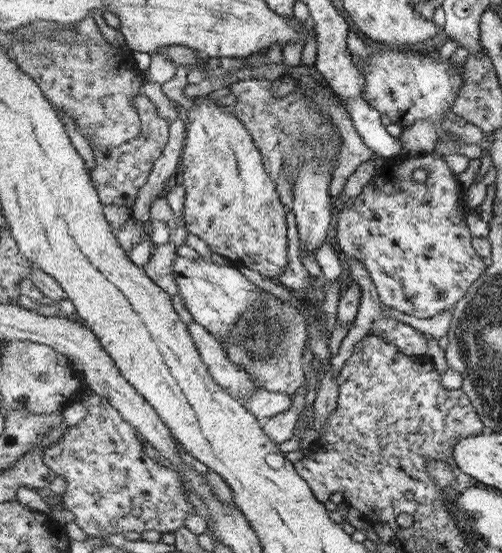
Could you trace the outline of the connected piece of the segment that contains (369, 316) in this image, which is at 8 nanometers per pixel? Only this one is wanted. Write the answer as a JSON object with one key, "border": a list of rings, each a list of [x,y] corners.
{"border":[[[350,259],[350,271],[353,281],[355,281],[361,289],[361,298],[357,307],[356,321],[346,335],[346,338],[341,341],[338,354],[330,360],[332,377],[337,380],[340,371],[344,367],[344,364],[346,364],[346,360],[353,355],[355,344],[368,335],[383,337],[388,343],[393,343],[404,355],[424,355],[428,349],[428,340],[431,336],[420,332],[418,329],[414,329],[414,327],[406,323],[402,323],[402,321],[398,321],[398,319],[393,319],[390,315],[384,315],[384,313],[382,313],[382,309],[384,309],[385,305],[380,301],[375,283],[357,259]]]}

